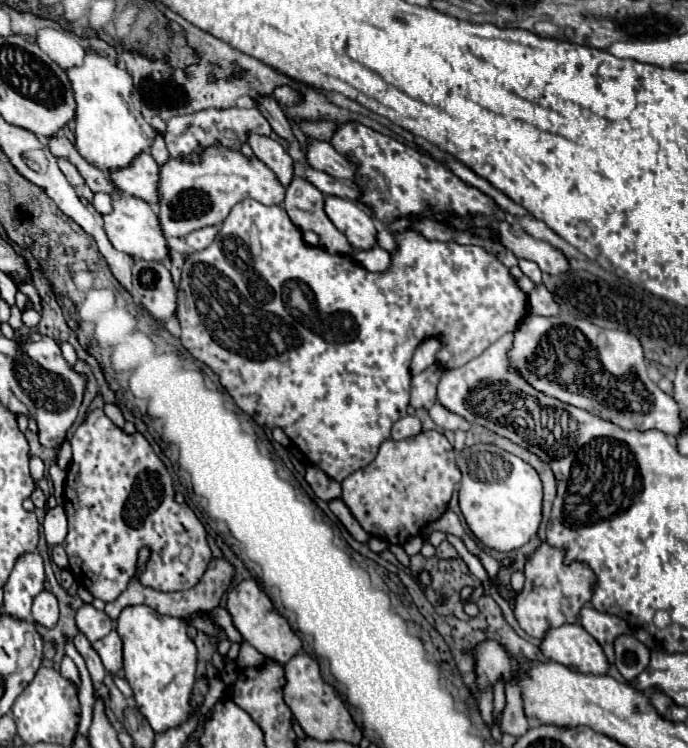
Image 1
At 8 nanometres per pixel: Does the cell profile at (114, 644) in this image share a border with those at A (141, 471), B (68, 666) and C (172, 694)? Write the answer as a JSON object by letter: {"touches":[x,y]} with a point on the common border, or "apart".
{"A":"apart","B":"apart","C":{"touches":[122,647]}}

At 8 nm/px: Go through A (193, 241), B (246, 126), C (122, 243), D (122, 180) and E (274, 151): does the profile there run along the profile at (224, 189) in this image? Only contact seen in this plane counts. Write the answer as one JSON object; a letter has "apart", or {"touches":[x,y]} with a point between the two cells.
{"A":{"touches":[202,227]},"B":{"touches":[203,152]},"C":{"touches":[160,223]},"D":{"touches":[158,188]},"E":{"touches":[270,170]}}

